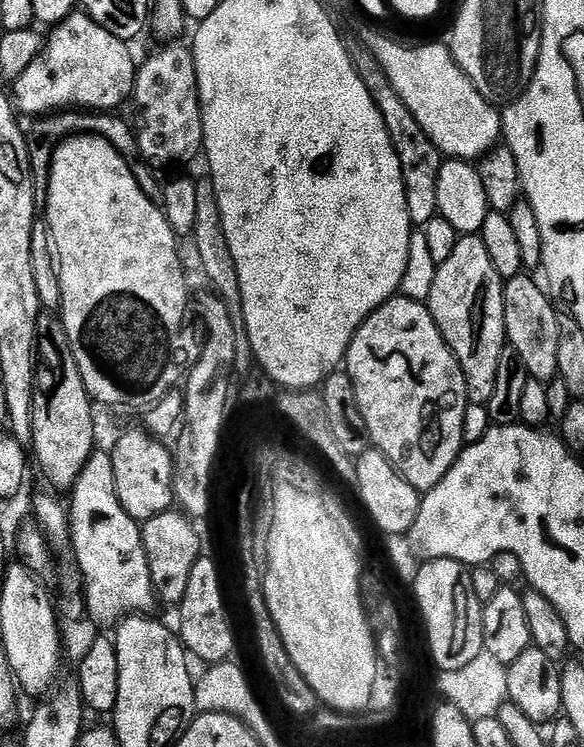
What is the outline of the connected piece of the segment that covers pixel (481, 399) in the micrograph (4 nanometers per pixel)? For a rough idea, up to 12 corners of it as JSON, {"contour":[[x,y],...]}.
{"contour":[[464,234],[426,301],[487,405],[506,351],[504,285]]}

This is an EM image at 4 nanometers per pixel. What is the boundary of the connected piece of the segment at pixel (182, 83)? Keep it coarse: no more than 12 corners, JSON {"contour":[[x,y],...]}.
{"contour":[[187,43],[136,73],[141,157],[201,155],[204,127]]}

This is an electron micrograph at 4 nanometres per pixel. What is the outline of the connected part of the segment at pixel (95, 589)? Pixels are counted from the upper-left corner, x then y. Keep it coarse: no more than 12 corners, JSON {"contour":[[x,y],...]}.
{"contour":[[108,516],[74,558],[89,621],[157,607],[141,531]]}

